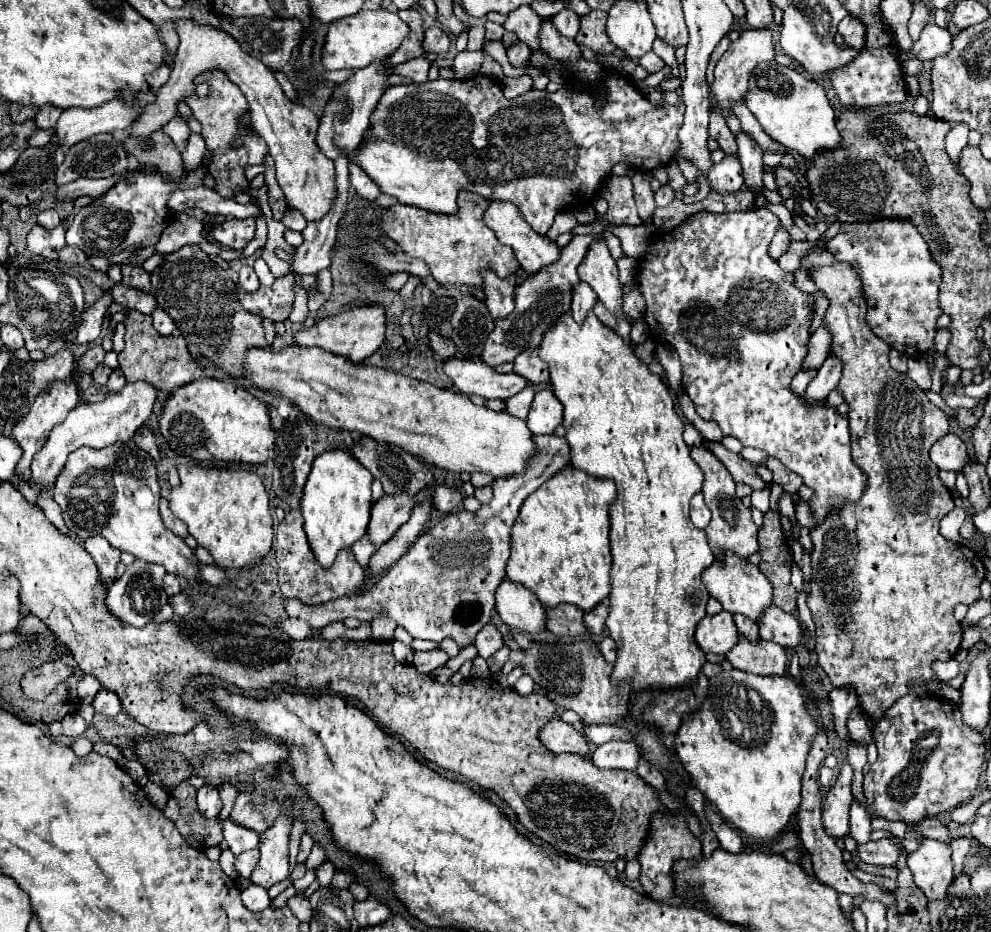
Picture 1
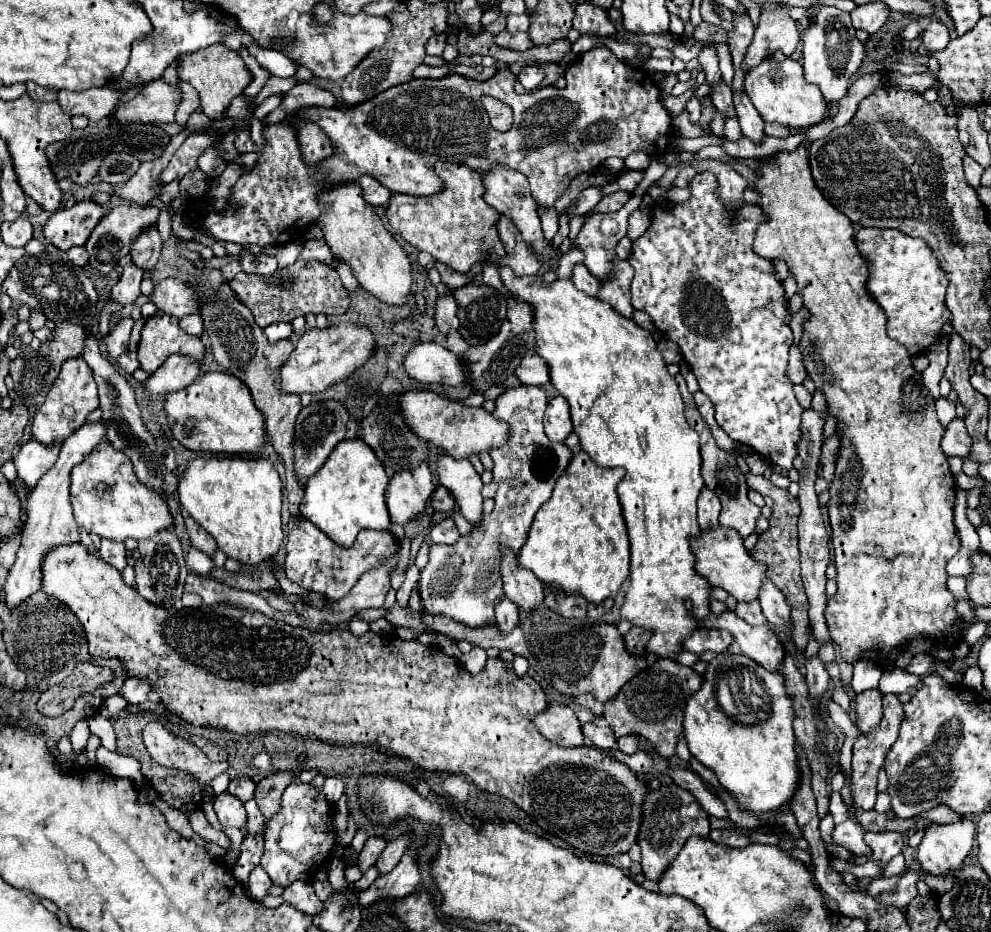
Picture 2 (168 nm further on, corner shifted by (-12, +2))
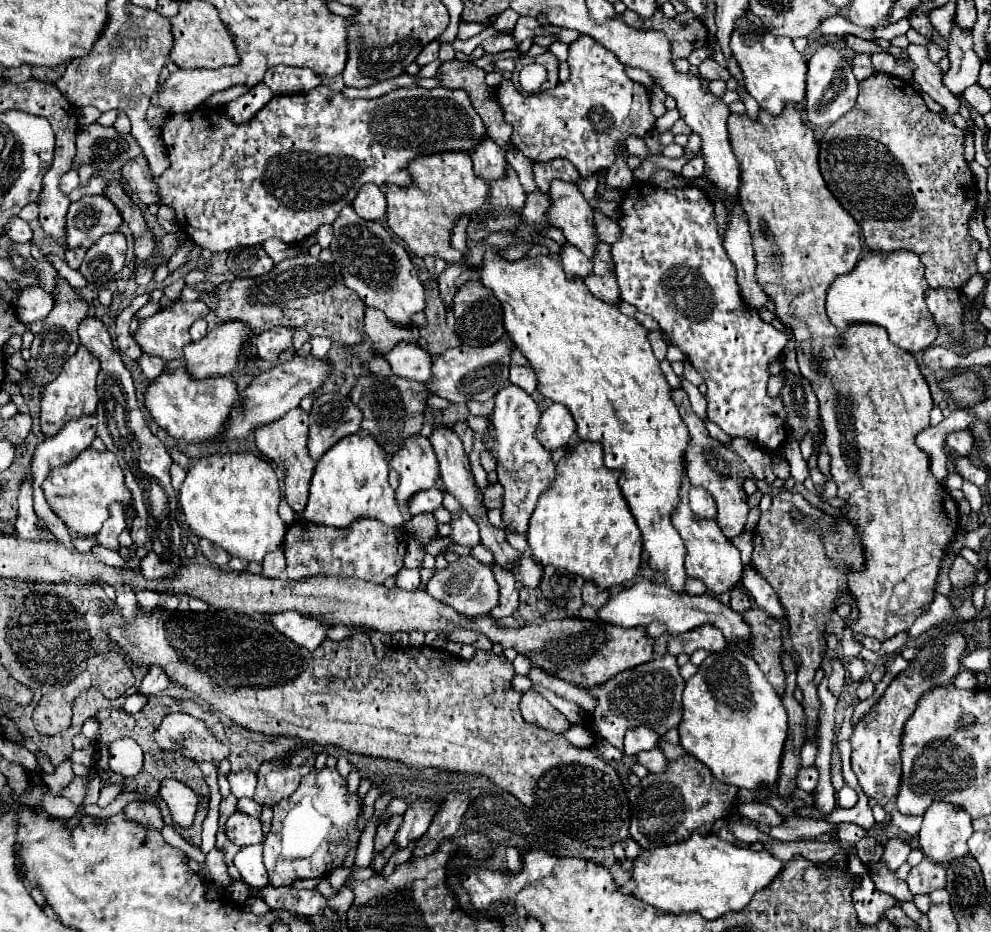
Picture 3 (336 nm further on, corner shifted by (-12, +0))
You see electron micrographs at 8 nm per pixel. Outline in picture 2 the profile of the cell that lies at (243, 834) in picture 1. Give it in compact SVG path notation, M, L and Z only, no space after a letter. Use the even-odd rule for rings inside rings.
M253 800L245 802L245 810L247 810L247 826L245 826L245 834L263 834L265 830L265 818L259 812L257 804Z

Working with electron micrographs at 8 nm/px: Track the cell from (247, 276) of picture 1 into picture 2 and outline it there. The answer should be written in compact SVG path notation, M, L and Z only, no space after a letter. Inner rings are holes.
M243 254L243 270L251 272L251 274L259 274L259 276L271 276L277 270L277 260L265 254L257 254L255 258L249 258L251 254Z

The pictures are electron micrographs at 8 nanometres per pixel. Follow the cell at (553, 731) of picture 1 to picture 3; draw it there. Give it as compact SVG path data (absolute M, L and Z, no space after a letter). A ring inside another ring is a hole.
M525 692L521 696L519 708L525 722L537 724L555 734L563 734L569 728L567 718L559 710L555 710L539 692Z

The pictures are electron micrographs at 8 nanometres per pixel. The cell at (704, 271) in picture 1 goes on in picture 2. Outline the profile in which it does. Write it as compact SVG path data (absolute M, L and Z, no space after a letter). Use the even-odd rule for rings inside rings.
M703 172L703 174L697 174L693 178L693 182L689 184L691 188L691 200L685 202L685 204L679 204L679 206L673 206L673 212L665 212L665 216L657 216L657 220L651 222L651 226L647 228L647 232L637 238L633 242L633 252L629 256L629 264L633 264L633 270L635 270L635 278L631 282L631 304L633 308L637 310L645 310L655 326L663 332L665 338L673 340L683 358L687 360L687 364L691 366L693 374L697 376L697 382L699 382L699 390L713 402L715 406L715 420L719 422L719 426L737 442L737 444L745 444L745 446L751 446L757 454L761 454L765 460L769 462L775 462L779 464L783 470L791 470L793 466L793 460L799 456L799 440L801 440L801 404L797 402L795 398L795 392L793 392L793 382L789 380L787 376L787 360L789 360L789 348L793 344L793 332L791 332L791 312L789 312L789 300L785 298L785 288L783 288L783 282L777 280L775 276L775 268L773 268L773 262L763 258L763 256L757 256L753 252L753 240L755 240L755 232L759 226L767 224L769 222L769 216L765 214L765 210L759 206L759 204L739 204L735 210L729 210L723 200L717 196L717 178L715 174L711 172Z

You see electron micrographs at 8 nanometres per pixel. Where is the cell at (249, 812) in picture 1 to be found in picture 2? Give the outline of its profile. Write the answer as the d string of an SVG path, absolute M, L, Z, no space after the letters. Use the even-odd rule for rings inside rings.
M277 772L277 774L271 774L271 776L263 778L257 784L255 802L257 802L261 814L267 820L273 818L279 812L279 808L281 808L281 794L283 794L283 790L287 788L287 784L291 780L293 780L293 776L289 772Z

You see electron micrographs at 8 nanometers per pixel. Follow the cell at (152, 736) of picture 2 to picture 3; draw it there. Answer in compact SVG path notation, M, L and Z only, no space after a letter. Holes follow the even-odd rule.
M175 712L163 718L157 744L165 750L177 750L195 762L223 762L229 756L229 744L217 740L203 720Z

